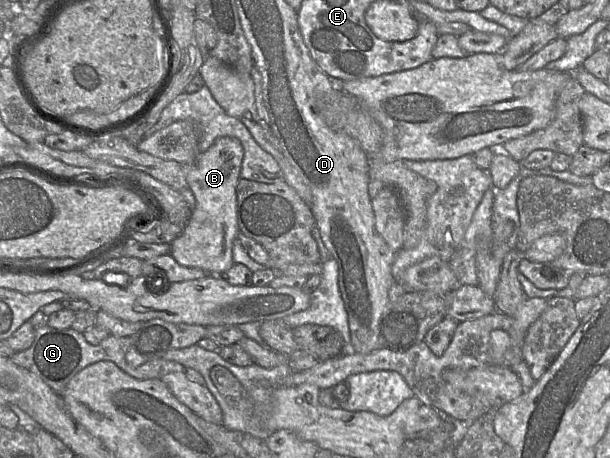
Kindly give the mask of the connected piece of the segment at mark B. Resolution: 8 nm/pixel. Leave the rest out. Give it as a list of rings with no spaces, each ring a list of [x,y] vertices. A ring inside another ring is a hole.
[[[219,137],[192,163],[182,164],[196,205],[182,233],[171,242],[172,257],[182,266],[200,268],[219,275],[233,265],[232,247],[239,234],[236,187],[244,156],[241,142],[234,137]]]

